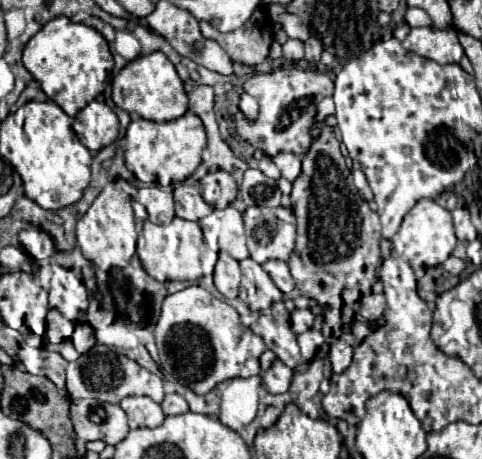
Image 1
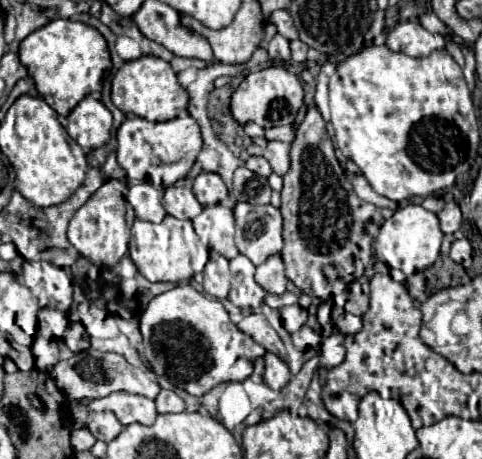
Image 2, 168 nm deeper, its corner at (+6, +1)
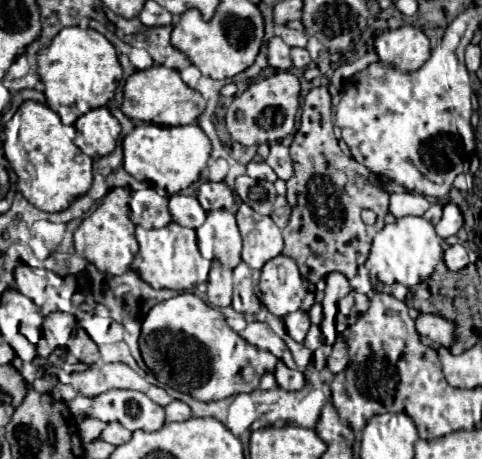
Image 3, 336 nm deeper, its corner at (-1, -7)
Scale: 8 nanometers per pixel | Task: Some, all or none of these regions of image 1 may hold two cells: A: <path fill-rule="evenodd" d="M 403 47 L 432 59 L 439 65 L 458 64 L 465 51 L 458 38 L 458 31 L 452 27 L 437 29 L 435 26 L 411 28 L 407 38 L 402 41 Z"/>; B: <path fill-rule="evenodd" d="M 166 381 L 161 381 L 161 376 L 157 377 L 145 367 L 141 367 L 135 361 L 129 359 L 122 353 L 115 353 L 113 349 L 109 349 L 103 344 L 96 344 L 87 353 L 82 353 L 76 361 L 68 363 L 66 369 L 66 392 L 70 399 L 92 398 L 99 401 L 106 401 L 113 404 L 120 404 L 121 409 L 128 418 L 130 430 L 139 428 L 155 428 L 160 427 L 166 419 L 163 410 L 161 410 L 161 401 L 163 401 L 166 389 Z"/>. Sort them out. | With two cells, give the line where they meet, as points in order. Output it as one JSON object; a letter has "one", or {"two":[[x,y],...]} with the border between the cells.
{"A":"one","B":{"two":[[120,404],[120,401],[125,396],[130,395],[146,395],[159,404]]}}

